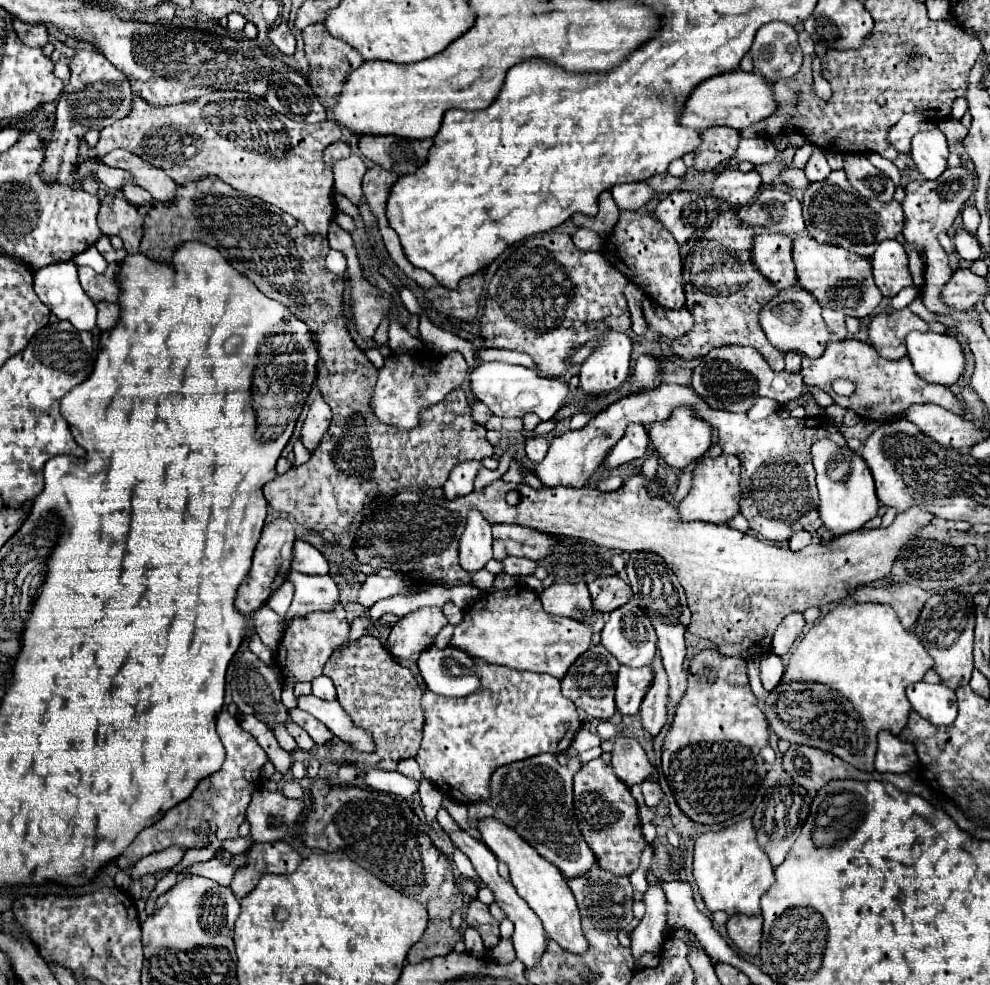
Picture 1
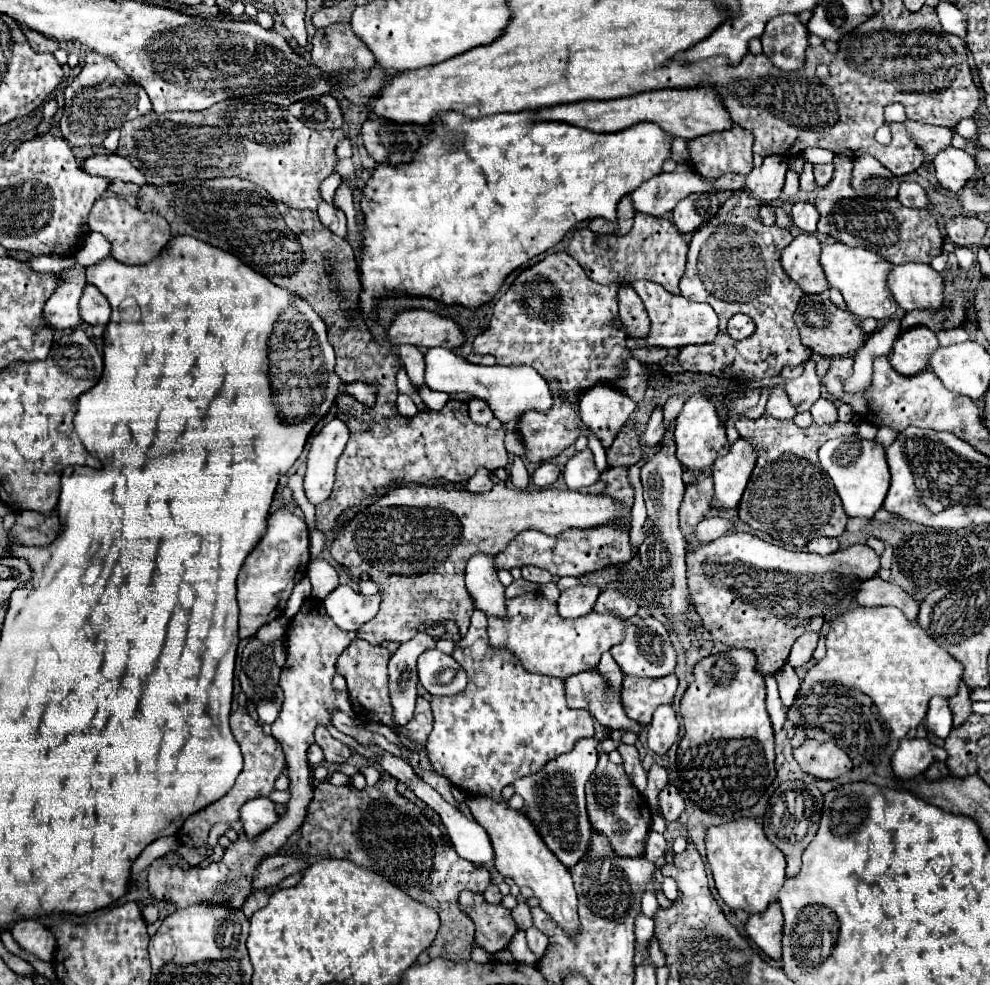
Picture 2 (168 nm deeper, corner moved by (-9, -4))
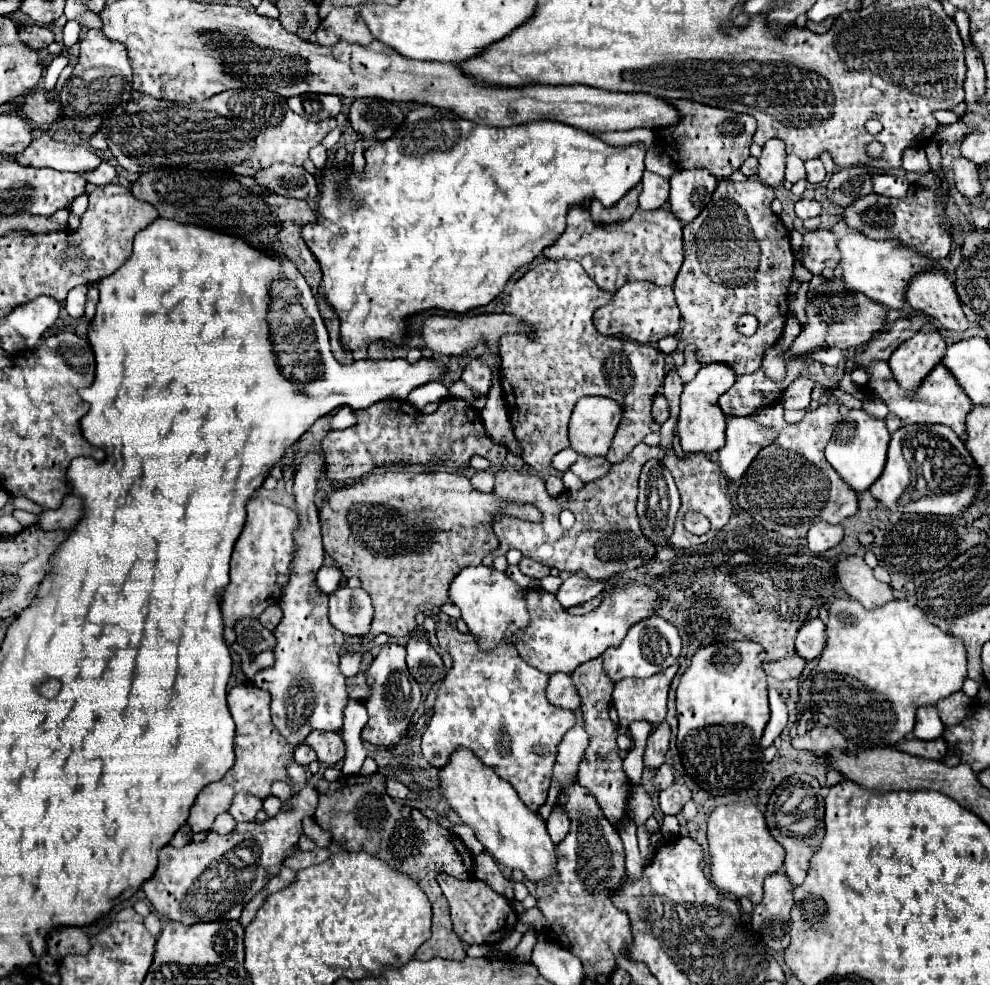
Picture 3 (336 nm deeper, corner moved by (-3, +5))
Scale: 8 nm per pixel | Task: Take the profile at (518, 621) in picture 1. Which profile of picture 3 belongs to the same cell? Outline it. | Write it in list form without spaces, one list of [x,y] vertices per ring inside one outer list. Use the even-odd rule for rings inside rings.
[[[646,584],[612,586],[604,592],[604,600],[596,610],[588,612],[586,616],[570,616],[554,598],[554,594],[548,594],[544,590],[528,590],[526,602],[532,622],[526,628],[520,644],[516,644],[516,648],[524,662],[532,664],[544,674],[554,672],[570,674],[580,664],[602,656],[606,648],[620,646],[620,640],[624,640],[628,628],[652,616],[660,608],[660,600],[662,596]]]

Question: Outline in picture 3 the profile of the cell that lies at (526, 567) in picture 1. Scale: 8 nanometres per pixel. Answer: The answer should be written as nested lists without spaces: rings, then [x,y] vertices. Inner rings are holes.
[[[522,558],[522,562],[518,564],[520,566],[520,570],[526,574],[526,576],[530,576],[530,578],[546,578],[548,574],[550,574],[550,568],[548,566],[544,566],[544,564],[538,564],[536,560],[530,560],[530,558]]]

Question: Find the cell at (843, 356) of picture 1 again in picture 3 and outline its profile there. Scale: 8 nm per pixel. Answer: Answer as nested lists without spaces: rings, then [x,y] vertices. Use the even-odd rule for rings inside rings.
[[[874,362],[870,368],[866,368],[870,372],[870,382],[866,385],[867,394],[878,396],[882,398],[890,412],[900,416],[902,424],[916,424],[916,422],[928,422],[928,424],[944,424],[948,428],[952,428],[958,436],[964,436],[966,440],[966,426],[964,426],[964,420],[968,416],[968,412],[974,408],[972,400],[968,400],[966,392],[960,388],[960,384],[956,382],[956,378],[946,370],[942,368],[942,364],[938,364],[930,374],[928,378],[920,384],[920,388],[914,392],[914,394],[908,394],[904,392],[892,372],[890,372],[890,366],[886,362]]]

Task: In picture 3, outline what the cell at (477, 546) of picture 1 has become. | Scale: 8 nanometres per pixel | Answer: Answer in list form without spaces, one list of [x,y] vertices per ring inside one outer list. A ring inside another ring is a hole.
[[[470,566],[464,568],[448,588],[450,602],[456,604],[462,612],[462,620],[466,622],[470,634],[478,640],[482,652],[492,652],[496,644],[516,644],[530,624],[528,608],[526,608],[526,590],[520,588],[514,580],[506,576],[506,572],[490,570],[486,566]]]

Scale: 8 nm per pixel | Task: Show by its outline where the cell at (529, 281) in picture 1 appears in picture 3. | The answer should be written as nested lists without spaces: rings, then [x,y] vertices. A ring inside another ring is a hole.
[[[544,260],[536,264],[530,272],[526,272],[514,286],[506,314],[514,314],[526,318],[532,326],[536,326],[536,338],[528,340],[522,334],[504,336],[500,340],[500,380],[504,390],[504,402],[508,408],[510,422],[514,426],[516,438],[522,446],[522,458],[542,476],[546,476],[552,468],[552,458],[560,450],[568,448],[568,422],[576,402],[584,396],[606,396],[614,400],[622,408],[622,420],[618,432],[614,436],[612,448],[608,452],[608,462],[622,462],[632,448],[644,440],[646,434],[658,432],[660,426],[652,418],[652,400],[658,394],[658,388],[664,382],[664,354],[654,346],[640,346],[632,340],[622,340],[616,336],[600,334],[592,324],[592,314],[602,304],[608,304],[614,298],[610,292],[602,292],[594,280],[586,274],[586,270],[574,260]]]

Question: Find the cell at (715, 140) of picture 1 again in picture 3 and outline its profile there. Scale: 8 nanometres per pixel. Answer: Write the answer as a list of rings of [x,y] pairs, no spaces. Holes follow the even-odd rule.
[[[668,100],[680,112],[680,120],[674,126],[658,128],[656,144],[662,148],[676,168],[708,168],[716,178],[728,178],[750,156],[752,136],[756,132],[756,120],[748,114],[736,114],[722,108],[712,108],[700,102]]]

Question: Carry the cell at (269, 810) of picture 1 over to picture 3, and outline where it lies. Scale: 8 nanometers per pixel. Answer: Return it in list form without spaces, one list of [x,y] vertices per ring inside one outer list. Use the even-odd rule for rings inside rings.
[[[240,792],[240,794],[234,796],[228,812],[236,822],[254,822],[254,816],[260,810],[262,810],[262,800],[260,798],[252,796],[252,794],[246,794],[246,792]]]

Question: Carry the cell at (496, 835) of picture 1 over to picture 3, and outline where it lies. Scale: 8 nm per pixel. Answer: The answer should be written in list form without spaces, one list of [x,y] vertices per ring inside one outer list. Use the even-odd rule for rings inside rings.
[[[456,748],[448,764],[438,772],[438,784],[444,790],[448,806],[458,818],[474,830],[486,852],[502,866],[518,868],[532,882],[550,880],[556,868],[554,844],[546,832],[544,820],[526,808],[510,782],[496,776],[486,764],[480,764],[468,748]]]

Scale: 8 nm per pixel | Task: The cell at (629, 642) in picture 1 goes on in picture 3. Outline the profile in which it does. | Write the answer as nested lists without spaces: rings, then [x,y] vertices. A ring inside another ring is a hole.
[[[650,616],[634,624],[618,648],[608,648],[602,654],[604,672],[616,684],[622,678],[648,678],[654,676],[676,662],[682,650],[682,638],[678,630],[660,616]]]

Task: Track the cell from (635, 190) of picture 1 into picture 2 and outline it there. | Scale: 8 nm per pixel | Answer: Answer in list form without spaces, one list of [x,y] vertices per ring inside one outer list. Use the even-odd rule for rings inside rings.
[[[678,165],[674,173],[660,173],[644,181],[638,189],[630,193],[634,209],[646,215],[658,215],[672,211],[680,199],[690,193],[712,191],[710,183],[702,181],[700,175],[690,169],[690,165]]]

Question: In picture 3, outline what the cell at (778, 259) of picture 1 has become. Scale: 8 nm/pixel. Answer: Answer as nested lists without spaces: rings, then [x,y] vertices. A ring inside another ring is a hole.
[[[812,230],[804,234],[806,246],[802,254],[802,264],[812,274],[820,274],[824,268],[836,268],[840,262],[840,252],[836,248],[838,238],[832,230]]]

